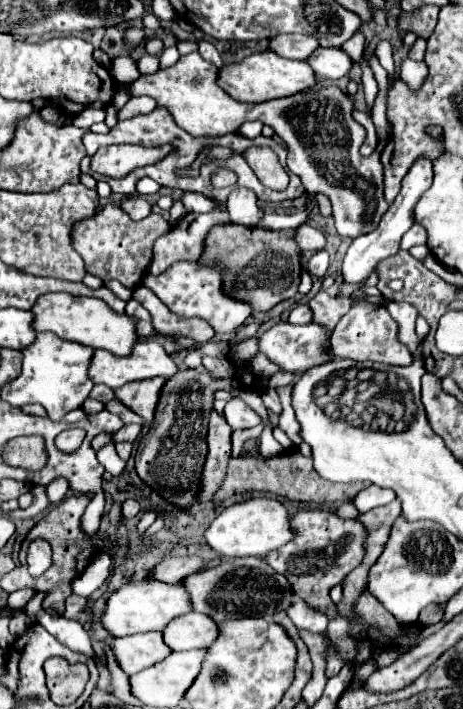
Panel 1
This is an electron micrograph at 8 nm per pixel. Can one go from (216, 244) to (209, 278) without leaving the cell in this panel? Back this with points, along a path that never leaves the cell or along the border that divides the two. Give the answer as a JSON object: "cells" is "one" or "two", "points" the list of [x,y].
{"cells":"two","points":[[198,261],[200,265],[206,267],[218,267],[222,276],[223,292],[233,300],[246,302],[248,305],[251,305],[255,315]]}

